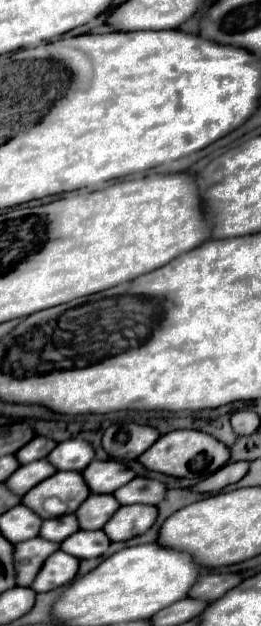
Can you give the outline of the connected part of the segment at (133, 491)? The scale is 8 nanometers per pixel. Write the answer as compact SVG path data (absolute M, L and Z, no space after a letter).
M135 478L131 480L131 484L125 484L123 488L119 488L113 496L121 502L121 504L161 504L165 500L167 488L163 482L159 480L151 480L151 478Z

